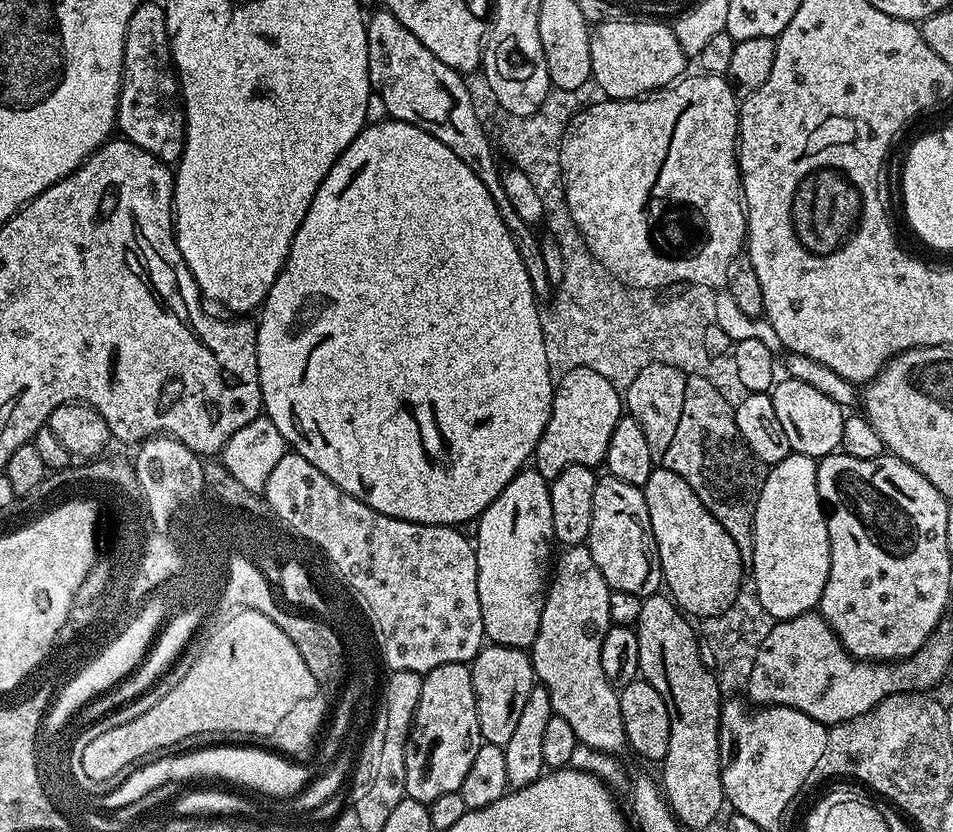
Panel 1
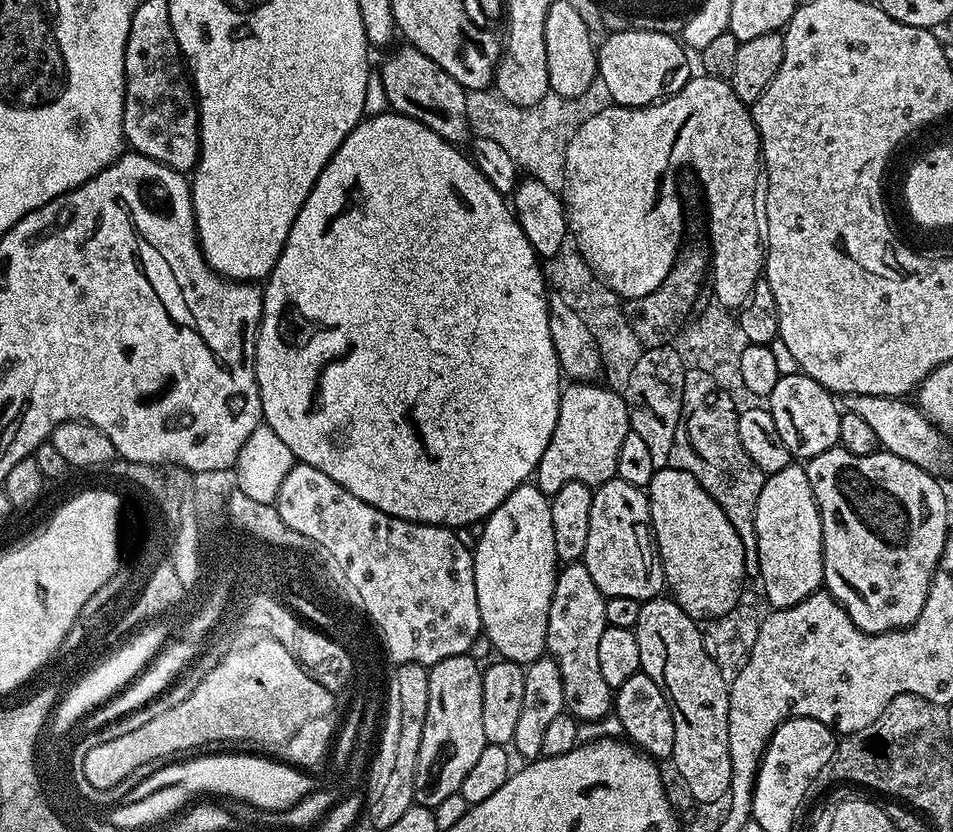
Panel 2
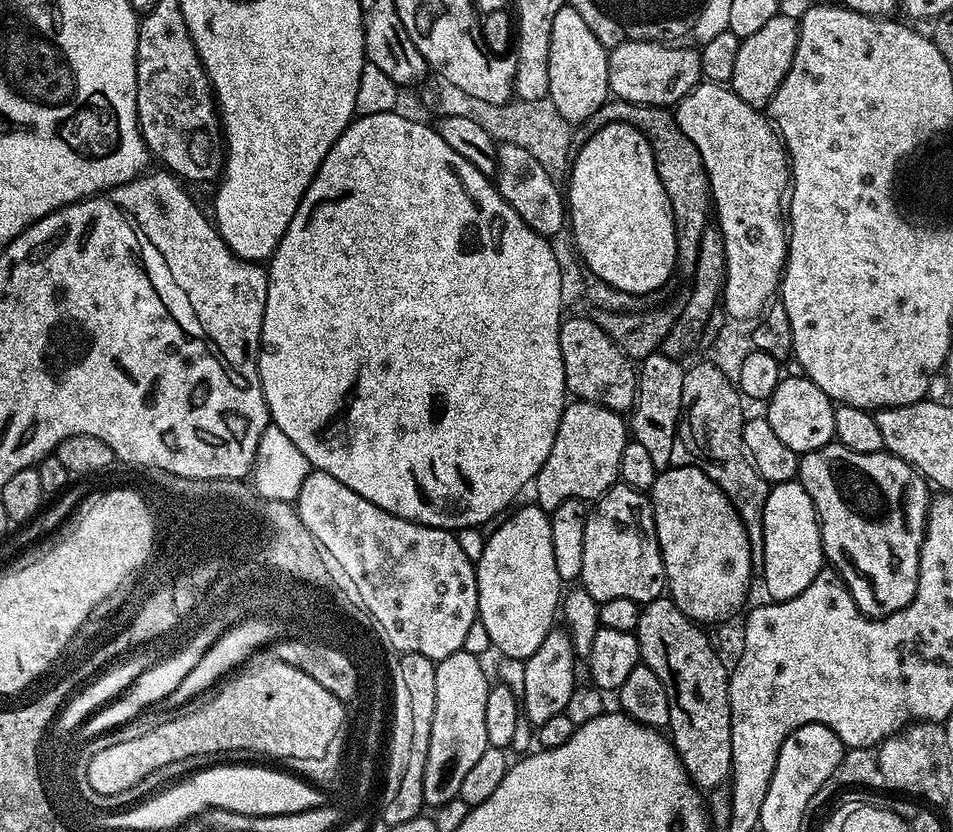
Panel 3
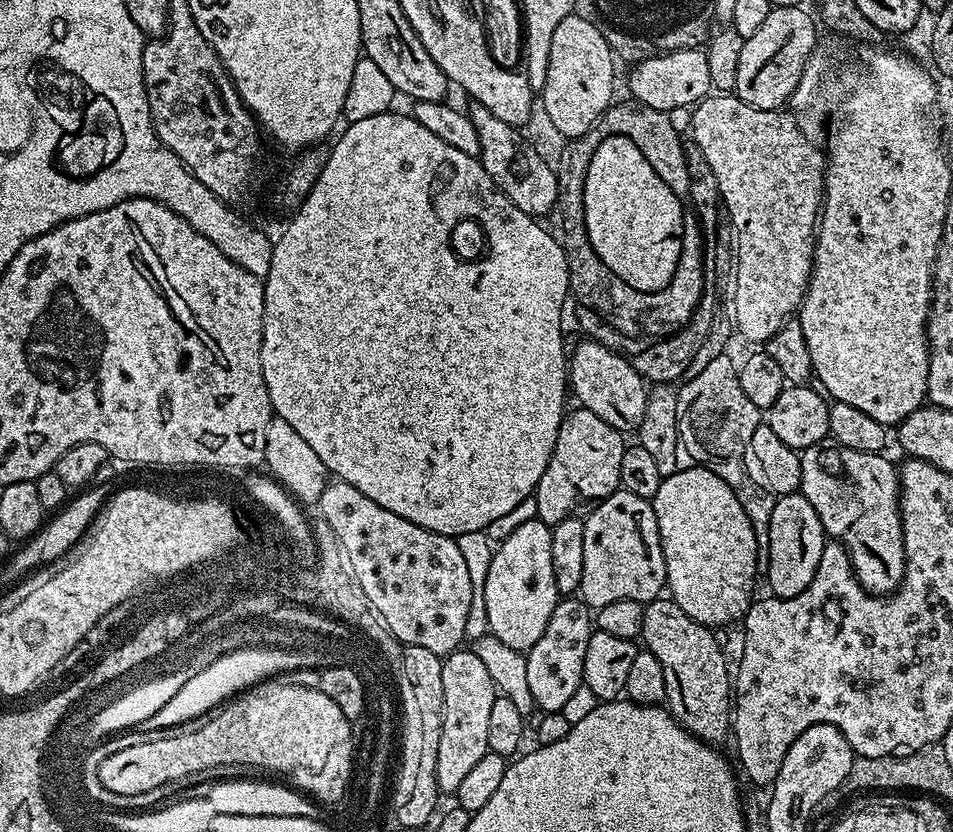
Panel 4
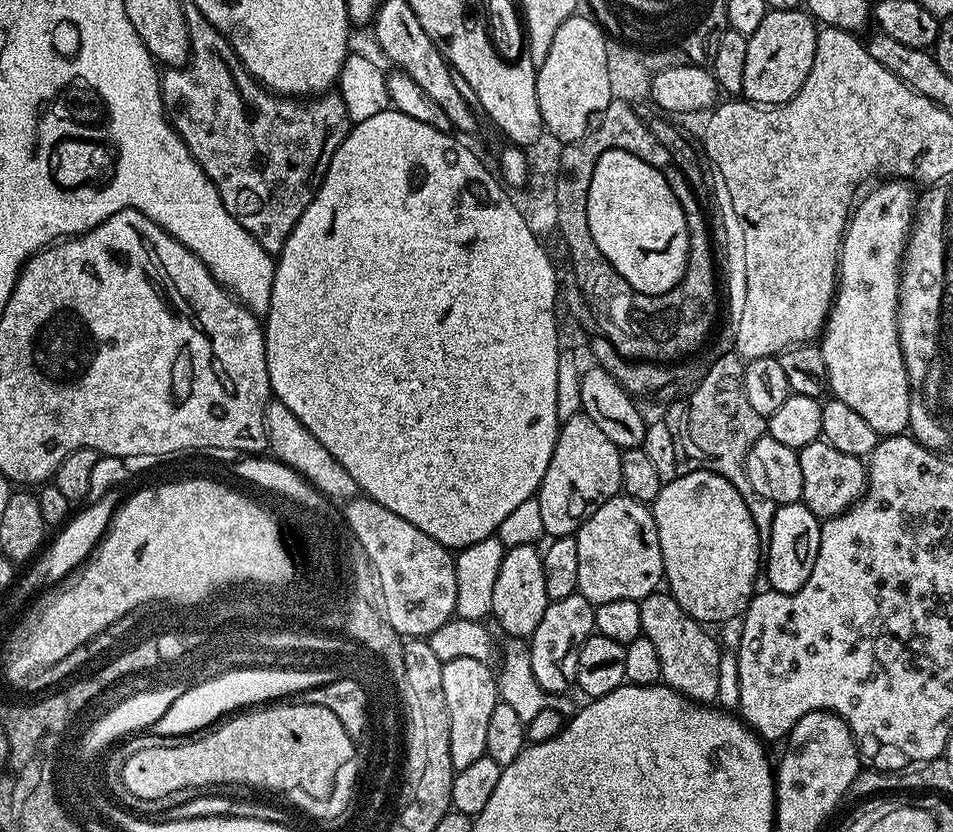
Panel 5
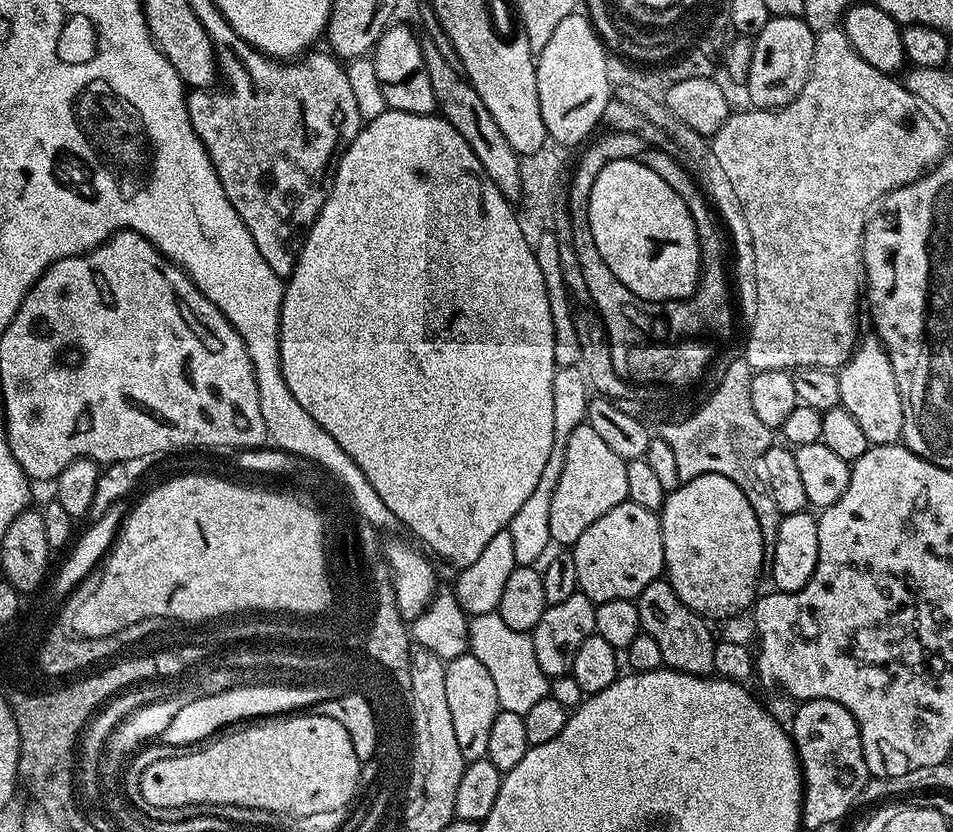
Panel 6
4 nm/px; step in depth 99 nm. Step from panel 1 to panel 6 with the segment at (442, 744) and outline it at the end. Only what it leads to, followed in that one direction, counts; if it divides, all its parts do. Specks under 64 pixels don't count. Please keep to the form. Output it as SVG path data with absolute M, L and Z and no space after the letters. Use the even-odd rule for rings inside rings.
M465 654L446 663L446 703L450 706L450 718L454 722L454 735L462 758L466 762L485 759L488 755L486 745L494 718L502 711L497 687L490 673L478 658Z

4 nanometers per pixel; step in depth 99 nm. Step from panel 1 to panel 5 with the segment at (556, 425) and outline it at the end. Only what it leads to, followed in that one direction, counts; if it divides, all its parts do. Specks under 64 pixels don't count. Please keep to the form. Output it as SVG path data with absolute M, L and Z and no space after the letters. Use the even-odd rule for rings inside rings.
M579 414L563 421L560 425L560 434L556 437L556 445L554 446L554 454L550 458L550 466L546 466L546 474L540 483L540 490L536 493L535 498L541 506L542 526L545 533L549 537L571 537L577 532L581 526L590 518L590 514L594 514L594 510L598 510L598 506L602 506L610 498L614 498L621 491L620 486L620 453L621 449L614 446L614 442L610 442L610 438L606 438L606 434L602 434L602 430L594 423L594 418Z

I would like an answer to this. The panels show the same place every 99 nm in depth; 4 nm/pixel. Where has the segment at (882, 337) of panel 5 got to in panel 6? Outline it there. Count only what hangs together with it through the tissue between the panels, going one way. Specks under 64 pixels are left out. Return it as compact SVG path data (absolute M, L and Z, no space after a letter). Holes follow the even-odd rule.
M869 334L857 343L853 353L839 369L840 402L858 422L866 434L869 445L894 444L903 437L902 398L898 394L898 382L894 382L894 370L890 358L884 353L884 343L879 336Z

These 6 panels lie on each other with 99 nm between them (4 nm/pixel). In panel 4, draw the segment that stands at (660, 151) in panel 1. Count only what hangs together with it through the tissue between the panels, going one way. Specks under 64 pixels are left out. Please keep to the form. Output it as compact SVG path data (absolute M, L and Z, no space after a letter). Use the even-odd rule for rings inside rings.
M709 94L691 109L690 115L692 115L691 139L702 150L702 154L706 154L706 162L710 162L710 170L714 170L714 178L718 178L718 190L720 191L723 211L726 213L727 219L728 216L732 219L732 228L736 231L735 288L730 292L728 300L729 313L733 320L735 331L753 342L766 342L779 328L783 328L785 320L789 319L799 309L800 303L804 301L804 295L812 277L812 256L816 253L816 229L824 199L825 153L821 149L819 152L804 137L804 132L799 128L801 125L795 115L789 114L784 110L775 112L758 110L754 106L742 102L734 94ZM607 137L594 152L586 172L585 216L586 230L598 258L629 284L634 290L653 292L662 290L670 282L680 257L680 235L684 229L685 209L679 208L680 200L672 193L673 185L658 178L653 167L642 156L637 146L628 138Z

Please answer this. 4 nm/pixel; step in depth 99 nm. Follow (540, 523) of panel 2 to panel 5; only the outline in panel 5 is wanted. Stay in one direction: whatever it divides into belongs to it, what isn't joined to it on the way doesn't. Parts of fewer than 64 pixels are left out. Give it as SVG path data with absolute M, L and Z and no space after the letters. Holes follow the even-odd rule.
M531 544L508 548L498 570L498 582L494 582L494 598L491 615L496 616L500 628L512 638L531 637L532 631L542 622L546 606L550 603L546 594L546 579L543 577L543 558L539 547Z

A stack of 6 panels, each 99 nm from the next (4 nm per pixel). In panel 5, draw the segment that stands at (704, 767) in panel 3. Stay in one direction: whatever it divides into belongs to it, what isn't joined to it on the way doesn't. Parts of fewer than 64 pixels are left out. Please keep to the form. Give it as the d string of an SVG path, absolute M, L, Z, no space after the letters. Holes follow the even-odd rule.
M667 591L651 592L640 601L642 610L642 634L654 642L658 650L658 662L662 662L660 671L663 683L705 706L713 703L712 699L720 692L720 648L711 636L709 629L699 620L686 614L682 606Z

